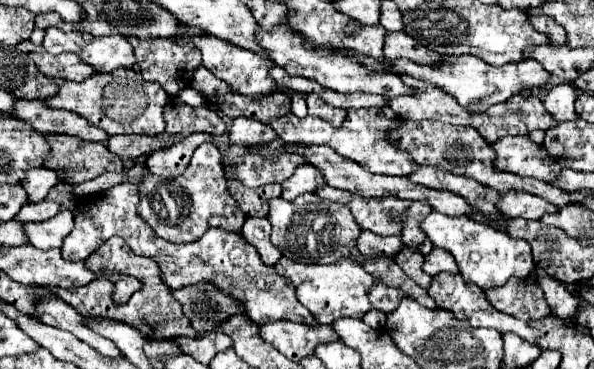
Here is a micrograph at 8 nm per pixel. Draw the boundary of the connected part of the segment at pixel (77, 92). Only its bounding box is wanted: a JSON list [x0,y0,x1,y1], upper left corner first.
[46,70,168,134]

